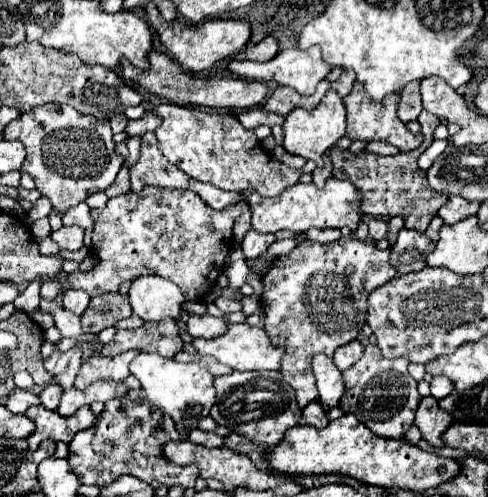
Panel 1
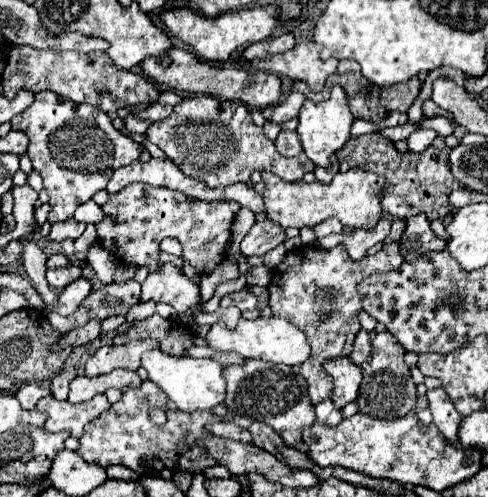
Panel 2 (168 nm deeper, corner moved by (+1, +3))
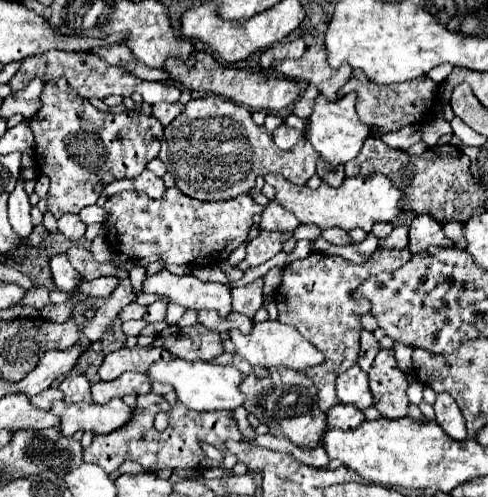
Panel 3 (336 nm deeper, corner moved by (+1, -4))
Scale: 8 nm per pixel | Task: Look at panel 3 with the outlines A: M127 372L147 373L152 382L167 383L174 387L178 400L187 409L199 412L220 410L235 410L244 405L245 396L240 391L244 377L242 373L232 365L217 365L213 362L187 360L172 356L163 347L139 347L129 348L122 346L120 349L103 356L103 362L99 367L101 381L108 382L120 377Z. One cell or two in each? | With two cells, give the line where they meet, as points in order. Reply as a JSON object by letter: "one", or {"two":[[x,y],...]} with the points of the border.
{"A":{"two":[[173,357],[156,360],[147,369],[147,372]]}}

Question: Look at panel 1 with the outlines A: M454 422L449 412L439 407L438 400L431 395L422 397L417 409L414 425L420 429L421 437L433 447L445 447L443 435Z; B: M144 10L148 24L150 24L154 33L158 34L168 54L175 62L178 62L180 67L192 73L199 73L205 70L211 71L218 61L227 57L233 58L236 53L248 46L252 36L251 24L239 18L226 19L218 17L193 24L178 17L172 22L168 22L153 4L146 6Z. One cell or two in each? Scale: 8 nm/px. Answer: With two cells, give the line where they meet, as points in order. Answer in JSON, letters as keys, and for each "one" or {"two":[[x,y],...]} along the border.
{"A":"one","B":"one"}

